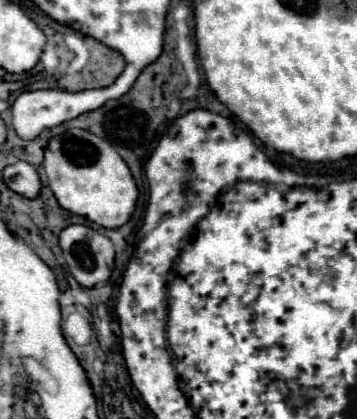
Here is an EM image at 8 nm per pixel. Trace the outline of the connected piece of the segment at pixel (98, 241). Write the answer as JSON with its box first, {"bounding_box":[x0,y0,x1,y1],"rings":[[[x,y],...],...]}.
{"bounding_box":[59,224,115,288],"rings":[[[81,224],[65,228],[59,236],[65,262],[83,288],[105,284],[115,266],[113,242],[97,230]]]}

